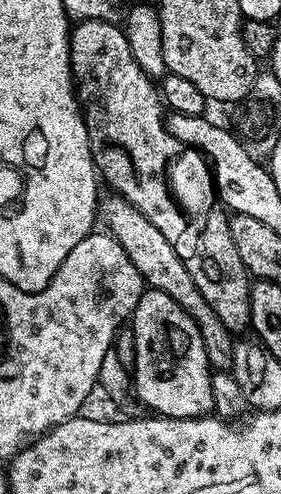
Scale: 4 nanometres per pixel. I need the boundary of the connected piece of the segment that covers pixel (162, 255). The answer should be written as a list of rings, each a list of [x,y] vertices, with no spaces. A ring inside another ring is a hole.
[[[110,193],[107,196],[107,199],[105,196],[100,203],[100,219],[101,222],[102,219],[106,222],[105,230],[123,246],[132,264],[136,265],[136,269],[142,274],[147,288],[168,293],[172,301],[179,303],[194,318],[200,329],[200,337],[204,341],[204,349],[208,353],[211,368],[215,372],[229,372],[234,365],[232,348],[236,342],[235,336],[224,325],[224,321],[220,321],[220,317],[212,313],[212,305],[208,305],[208,301],[204,301],[204,293],[196,289],[196,281],[192,281],[192,273],[184,269],[184,261],[180,261],[180,257],[176,257],[176,249],[168,245],[168,237],[164,237],[164,233],[160,233],[160,229],[156,229],[156,225],[152,225],[152,221],[148,221],[144,213],[140,213],[140,209],[133,207],[121,195]]]

